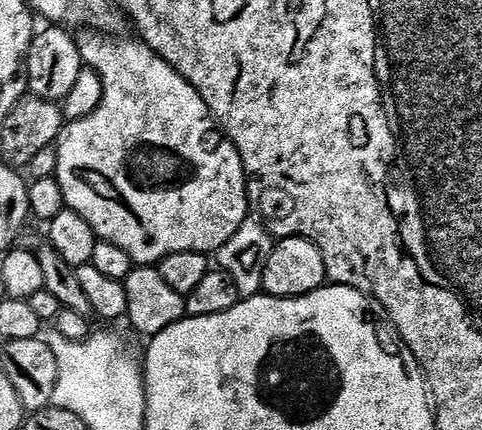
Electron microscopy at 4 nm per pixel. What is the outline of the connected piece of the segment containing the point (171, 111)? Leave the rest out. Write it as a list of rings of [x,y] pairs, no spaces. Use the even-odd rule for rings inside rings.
[[[84,30],[79,33],[78,43],[80,53],[85,65],[93,68],[102,78],[102,102],[98,102],[98,110],[86,118],[78,118],[65,123],[60,139],[55,145],[58,150],[58,166],[56,167],[56,181],[62,186],[65,205],[71,211],[82,214],[86,222],[94,230],[97,240],[114,242],[114,246],[126,250],[130,254],[133,265],[156,266],[162,258],[170,254],[178,254],[182,250],[194,250],[195,252],[207,252],[216,254],[220,248],[230,242],[234,234],[237,234],[239,227],[250,216],[250,201],[248,199],[248,175],[244,173],[244,163],[238,154],[238,150],[232,145],[232,141],[224,135],[221,127],[216,122],[212,111],[206,106],[202,94],[189,80],[182,78],[170,62],[166,62],[150,45],[141,42],[139,39],[120,40],[119,35],[105,34],[95,30]]]

